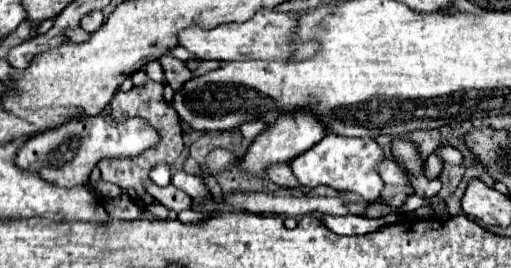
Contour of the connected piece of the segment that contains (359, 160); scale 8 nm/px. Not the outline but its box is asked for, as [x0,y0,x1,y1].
[289,134,385,200]

